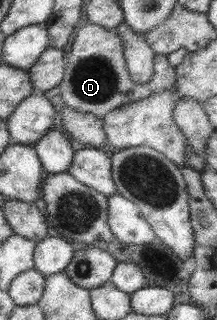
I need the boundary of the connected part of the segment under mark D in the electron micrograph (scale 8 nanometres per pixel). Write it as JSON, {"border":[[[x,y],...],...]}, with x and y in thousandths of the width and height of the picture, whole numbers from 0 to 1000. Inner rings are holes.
{"border":[[[396,72],[350,100],[318,175],[304,178],[304,234],[276,263],[295,319],[364,350],[406,350],[475,372],[502,350],[654,306],[806,281],[820,228],[774,172],[733,175],[724,231],[677,263],[627,259],[581,191],[581,138],[539,91]]]}

